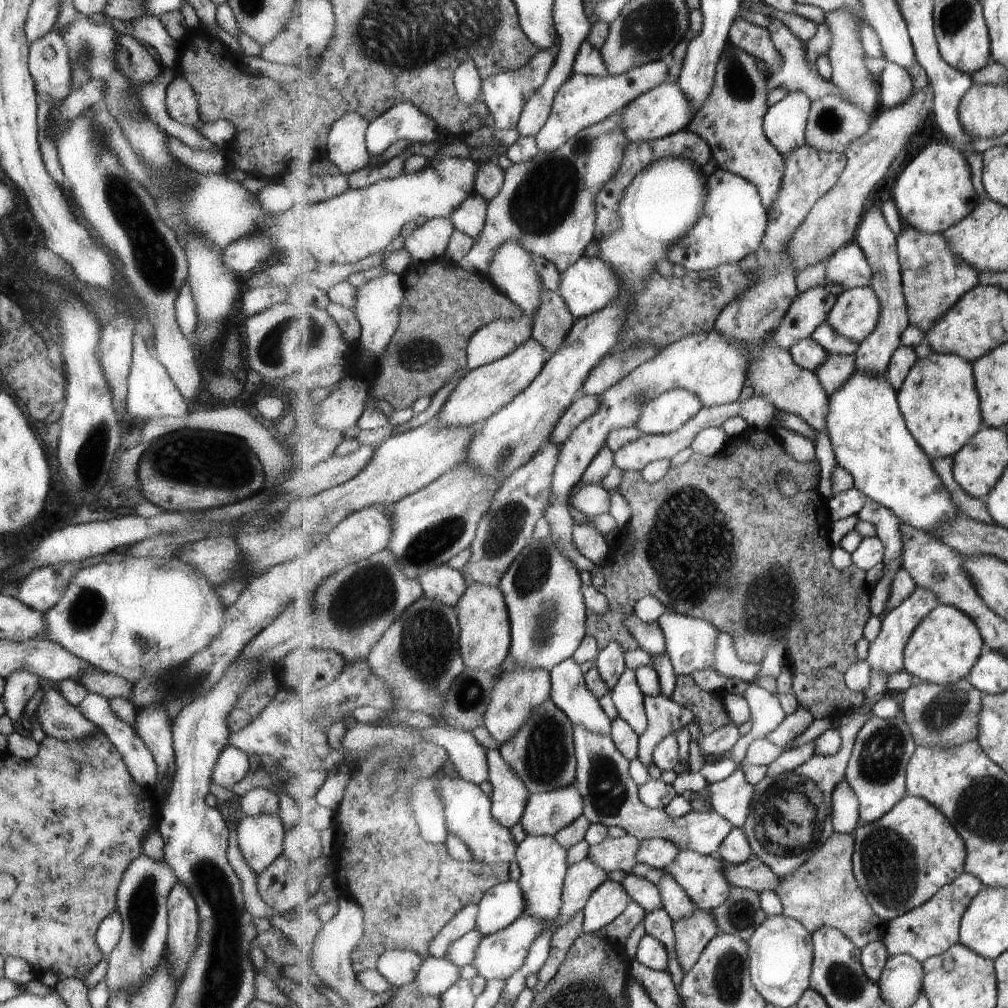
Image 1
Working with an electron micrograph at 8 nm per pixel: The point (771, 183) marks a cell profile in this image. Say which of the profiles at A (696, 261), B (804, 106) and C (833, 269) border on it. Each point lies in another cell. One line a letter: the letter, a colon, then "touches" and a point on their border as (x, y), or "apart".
A: touches (750, 183)
B: touches (767, 135)
C: apart

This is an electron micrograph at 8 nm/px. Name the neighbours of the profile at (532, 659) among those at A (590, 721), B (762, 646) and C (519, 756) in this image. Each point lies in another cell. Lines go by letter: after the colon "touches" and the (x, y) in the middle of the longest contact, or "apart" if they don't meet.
A: touches (560, 663)
B: touches (586, 623)
C: apart

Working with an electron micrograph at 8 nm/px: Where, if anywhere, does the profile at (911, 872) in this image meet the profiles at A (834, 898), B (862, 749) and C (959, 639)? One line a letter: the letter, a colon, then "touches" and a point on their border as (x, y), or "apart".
A: touches (861, 887)
B: touches (887, 812)
C: apart

